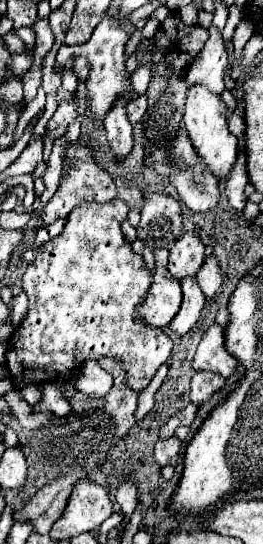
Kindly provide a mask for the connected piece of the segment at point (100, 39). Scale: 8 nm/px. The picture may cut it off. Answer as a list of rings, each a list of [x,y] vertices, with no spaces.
[[[102,19],[98,23],[98,27],[94,29],[92,37],[88,43],[84,45],[76,45],[76,47],[61,47],[56,55],[56,63],[64,68],[65,63],[72,55],[86,57],[90,61],[90,77],[88,77],[88,95],[90,95],[90,109],[92,109],[92,117],[96,121],[102,121],[106,109],[110,109],[110,105],[114,103],[114,97],[118,97],[118,93],[124,95],[126,85],[128,85],[128,73],[124,67],[124,45],[128,41],[126,31],[120,27],[118,21],[112,19]]]

